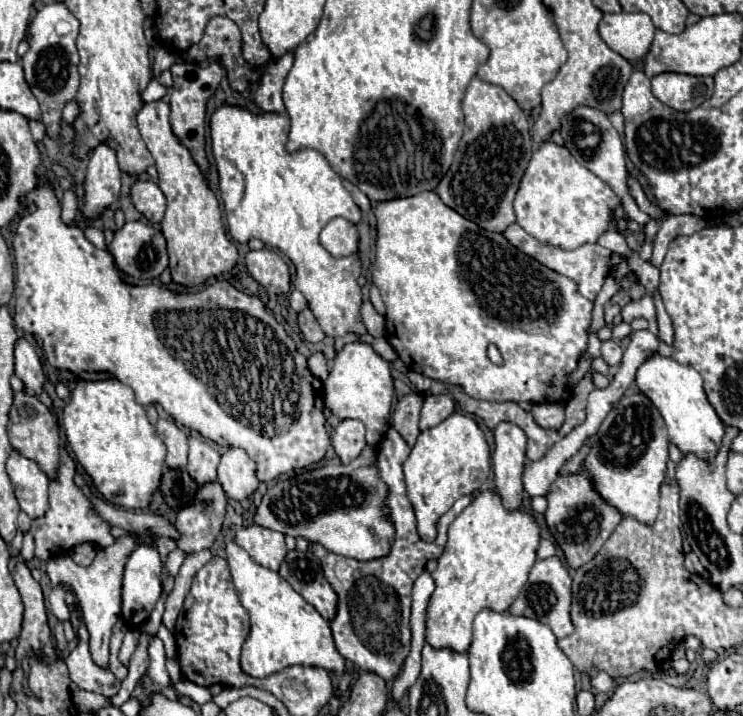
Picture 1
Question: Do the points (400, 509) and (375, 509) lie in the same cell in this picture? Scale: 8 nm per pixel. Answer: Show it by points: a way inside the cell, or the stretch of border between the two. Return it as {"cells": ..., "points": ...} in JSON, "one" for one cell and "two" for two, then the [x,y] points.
{"cells":"two","points":[[391,549],[393,542],[395,542],[396,530],[395,525],[390,519],[390,508],[386,505],[389,487],[379,476],[378,470]]}

